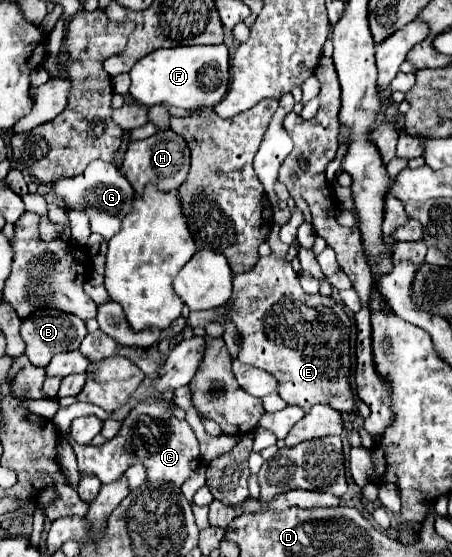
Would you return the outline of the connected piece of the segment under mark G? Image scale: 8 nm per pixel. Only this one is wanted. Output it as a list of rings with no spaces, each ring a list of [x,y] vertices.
[[[102,160],[92,162],[84,174],[76,178],[62,178],[52,184],[52,194],[58,200],[64,200],[72,210],[84,210],[90,218],[92,232],[102,234],[104,241],[108,242],[118,230],[122,218],[132,210],[132,186],[130,182],[118,172],[116,166],[106,164]]]

